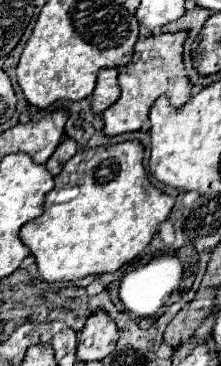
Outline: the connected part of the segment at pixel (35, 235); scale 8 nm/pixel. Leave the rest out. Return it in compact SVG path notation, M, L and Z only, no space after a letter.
M123 140L123 142L117 142L117 144L111 144L111 146L97 146L97 148L81 148L63 168L63 172L55 178L55 188L47 194L47 202L45 202L45 212L27 222L23 228L21 228L21 240L25 246L29 246L31 254L35 256L35 262L37 262L37 268L39 268L39 276L45 280L45 282L69 282L69 280L77 280L77 278L85 278L85 276L95 276L95 274L105 274L105 272L117 272L123 264L131 262L153 238L153 234L159 230L161 222L167 220L167 216L171 214L171 208L175 204L175 198L165 194L163 190L155 188L149 178L147 178L147 172L145 172L145 166L143 166L143 156L145 156L145 148L139 140Z

